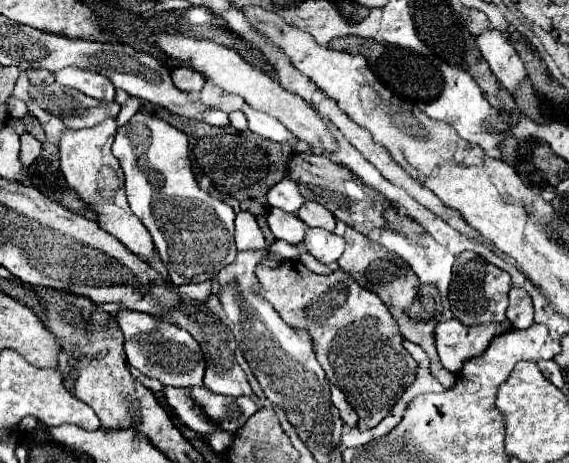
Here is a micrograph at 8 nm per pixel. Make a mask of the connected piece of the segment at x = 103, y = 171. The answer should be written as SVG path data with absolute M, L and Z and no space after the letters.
M106 118L102 124L86 130L64 130L58 144L60 170L66 176L68 186L98 214L98 224L102 230L114 234L136 256L148 258L154 252L152 236L148 234L144 224L136 218L136 214L130 210L124 190L124 174L110 150L116 132L118 132L116 118Z

